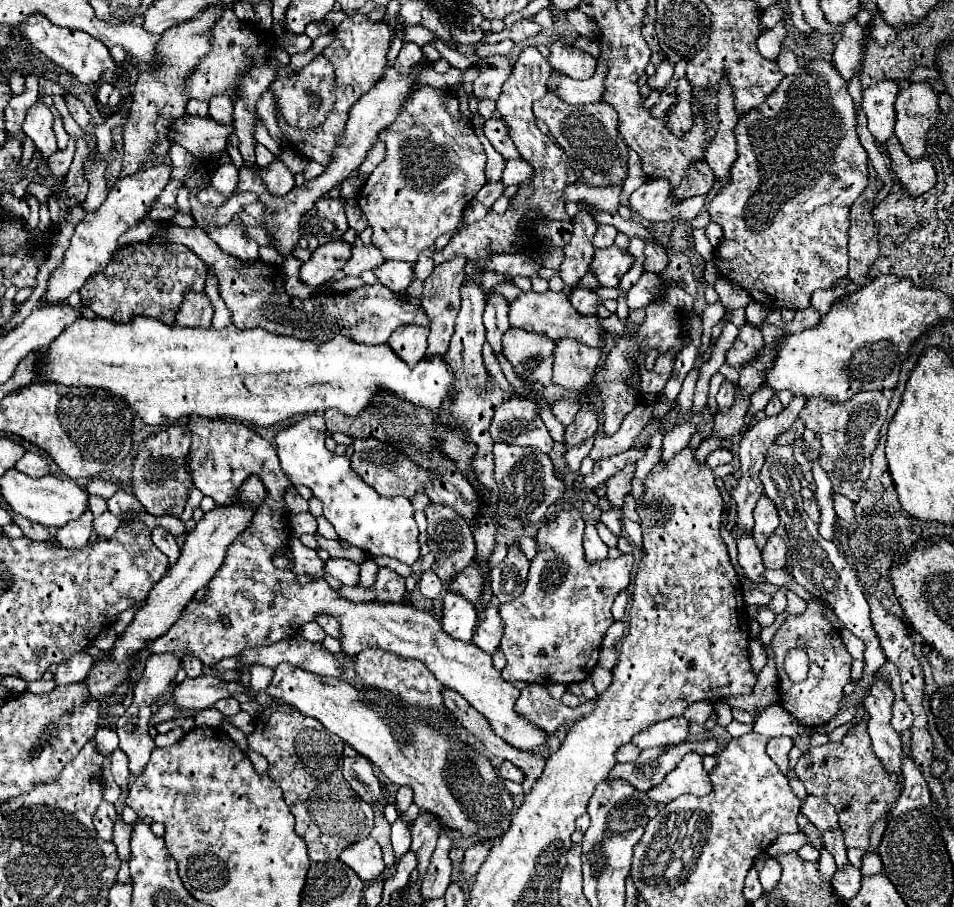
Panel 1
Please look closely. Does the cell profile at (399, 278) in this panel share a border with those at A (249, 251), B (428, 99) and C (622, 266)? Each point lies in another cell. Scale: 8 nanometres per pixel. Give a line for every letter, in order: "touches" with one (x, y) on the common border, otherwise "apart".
A: apart
B: touches (401, 260)
C: apart

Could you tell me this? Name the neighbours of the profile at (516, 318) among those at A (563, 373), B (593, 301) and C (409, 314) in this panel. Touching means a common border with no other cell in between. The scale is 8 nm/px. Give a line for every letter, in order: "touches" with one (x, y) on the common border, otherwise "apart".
A: touches (579, 343)
B: touches (577, 309)
C: apart

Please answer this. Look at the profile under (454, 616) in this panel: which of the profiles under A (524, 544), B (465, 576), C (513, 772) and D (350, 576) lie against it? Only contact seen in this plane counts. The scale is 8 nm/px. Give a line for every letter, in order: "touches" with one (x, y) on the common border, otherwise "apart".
A: apart
B: touches (461, 597)
C: apart
D: apart

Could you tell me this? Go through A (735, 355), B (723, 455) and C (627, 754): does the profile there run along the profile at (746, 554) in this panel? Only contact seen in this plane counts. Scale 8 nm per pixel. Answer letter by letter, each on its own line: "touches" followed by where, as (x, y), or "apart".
A: apart
B: apart
C: apart

